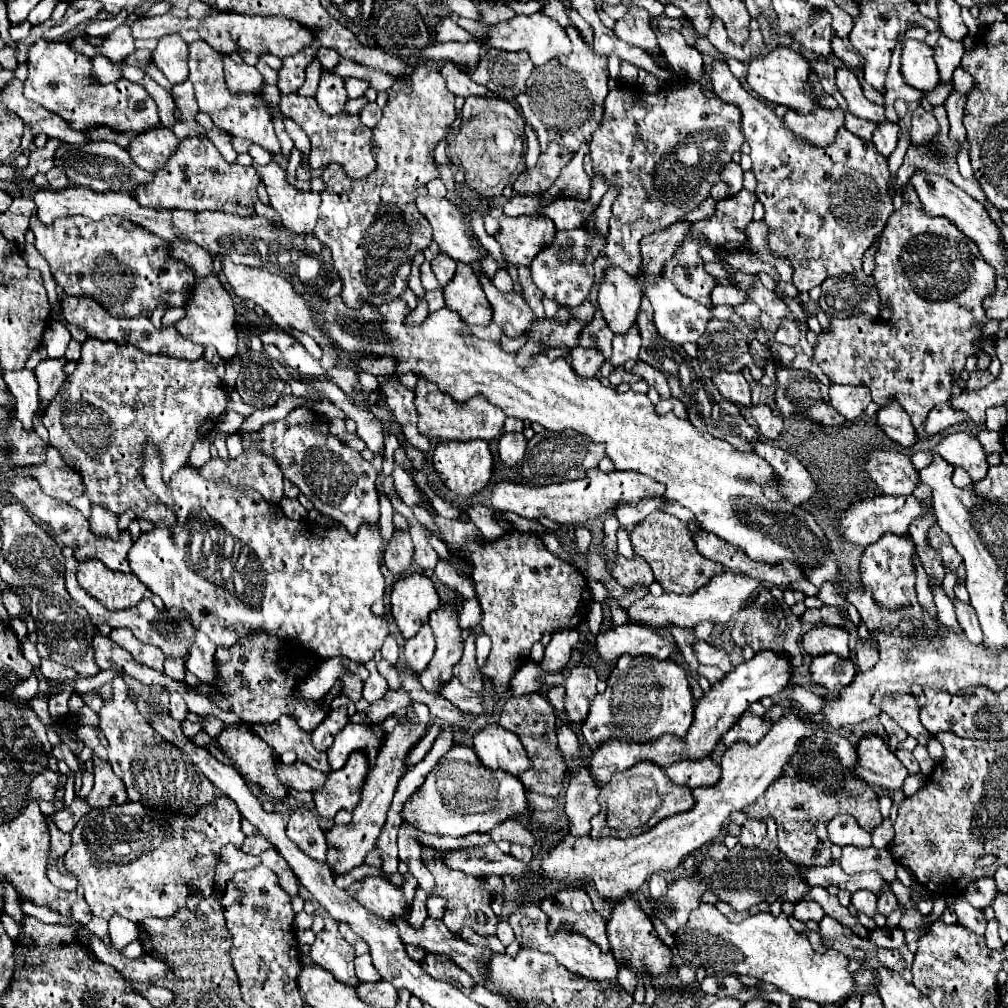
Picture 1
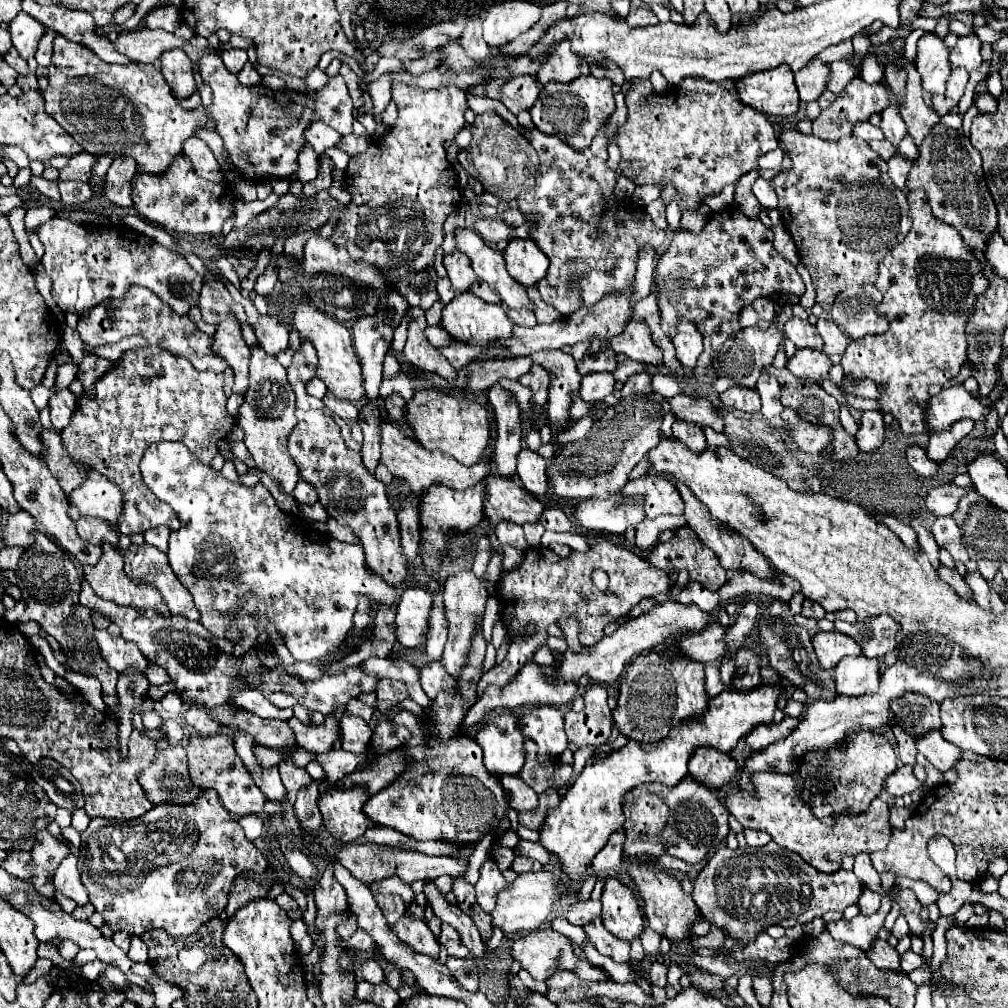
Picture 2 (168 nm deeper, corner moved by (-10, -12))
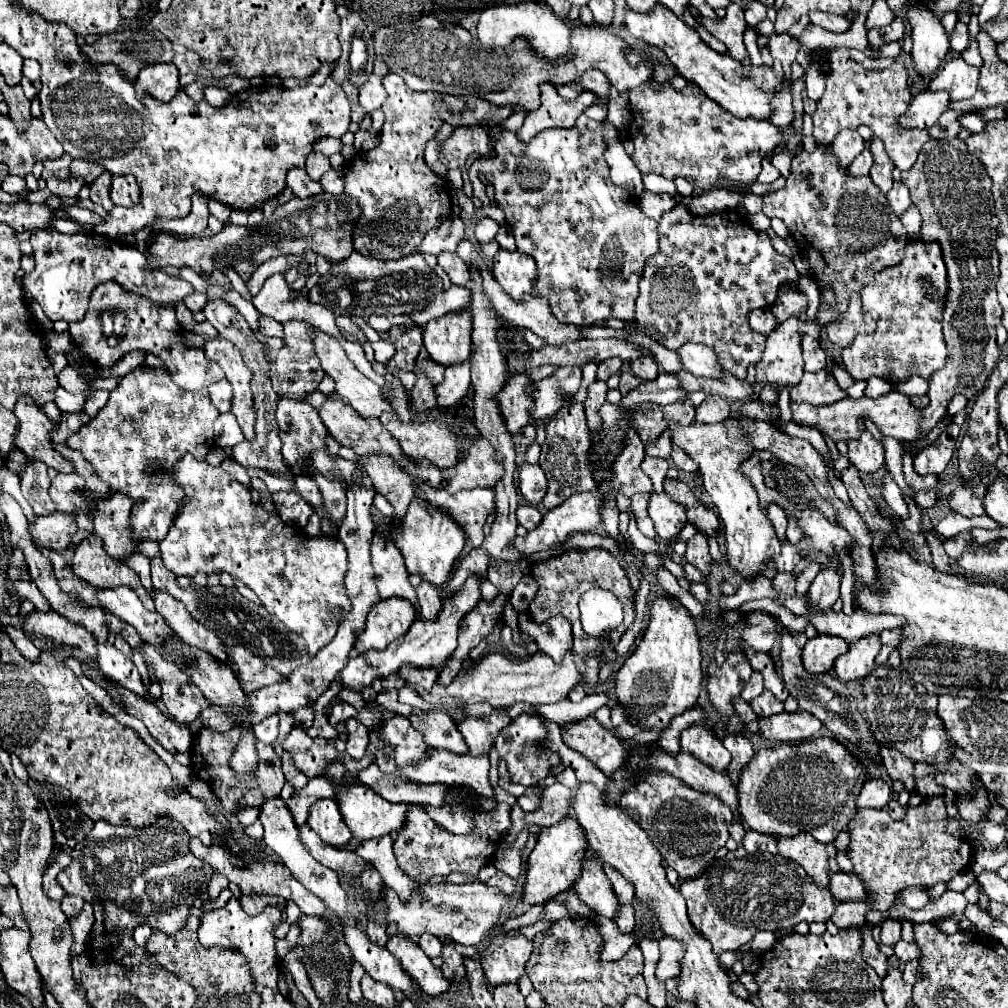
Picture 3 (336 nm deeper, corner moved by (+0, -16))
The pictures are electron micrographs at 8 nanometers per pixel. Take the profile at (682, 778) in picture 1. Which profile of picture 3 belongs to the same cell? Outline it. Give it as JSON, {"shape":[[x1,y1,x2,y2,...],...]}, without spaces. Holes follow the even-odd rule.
{"shape":[[687,728,687,732,681,736,681,750,693,754,715,772,725,772,731,762,729,750,723,746,717,734,707,732,707,728]]}

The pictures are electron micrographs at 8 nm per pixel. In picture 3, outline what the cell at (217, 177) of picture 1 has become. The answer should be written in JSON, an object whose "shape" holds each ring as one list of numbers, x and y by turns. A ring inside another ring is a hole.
{"shape":[[113,176,111,200,117,206,125,206,125,208,137,206,141,202,141,194,135,184,135,178,133,176]]}

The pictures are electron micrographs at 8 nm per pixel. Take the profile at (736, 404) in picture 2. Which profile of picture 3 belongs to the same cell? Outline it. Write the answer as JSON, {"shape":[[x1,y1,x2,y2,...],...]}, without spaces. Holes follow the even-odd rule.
{"shape":[[707,398,707,400,703,400,697,406,695,420,697,422,705,422,705,424,721,422,721,420,725,420,729,416,729,412,731,412,731,402,729,400,723,400,723,398]]}

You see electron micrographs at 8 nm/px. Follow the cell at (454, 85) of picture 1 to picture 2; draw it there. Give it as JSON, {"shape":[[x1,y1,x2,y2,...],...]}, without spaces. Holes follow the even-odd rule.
{"shape":[[467,96,467,104,475,114,489,112,489,110,497,112,505,122,513,124,513,128,517,128,539,154,539,174,535,176,535,180,537,180,535,188,531,192,527,192,525,196,517,196,517,204,525,216,525,222,535,224,529,230,529,238,547,254,547,258,551,262,547,276,541,282,537,282,537,290,539,290,541,298,547,304,551,304,559,314,569,316,569,314,577,312,579,308,591,308,595,302,599,302,609,292,629,288,629,284,633,284,633,280,635,280,637,258,639,258,641,246,649,244,651,248,661,252,665,246,665,230,657,228,651,222,647,212,643,212,643,218,639,220,639,216,631,204,621,204,617,200,617,196,615,196,617,172,607,166,607,158,609,158,607,122,609,122,609,118,601,124,591,146,585,148,583,152,579,152,579,150,573,150,571,146,567,146,565,142,561,142,559,136,553,136,553,134,547,136,547,134,541,134,539,130,525,130,523,126,519,126,515,114,509,112,499,100,483,98,483,96],[605,276,613,276,615,284,609,284,605,280]]}

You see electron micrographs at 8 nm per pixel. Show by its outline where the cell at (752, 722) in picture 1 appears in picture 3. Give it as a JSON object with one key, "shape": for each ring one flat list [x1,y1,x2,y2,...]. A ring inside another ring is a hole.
{"shape":[[807,710,795,714,779,712,769,718,759,718,759,734,771,742,795,742,811,738,823,724]]}

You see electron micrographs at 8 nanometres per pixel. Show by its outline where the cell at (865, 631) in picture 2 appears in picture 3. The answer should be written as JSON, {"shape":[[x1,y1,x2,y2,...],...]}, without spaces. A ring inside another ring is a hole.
{"shape":[[895,628,895,630,883,630,881,634,879,634,879,640,881,640,881,652,879,652,879,656,887,662,887,658,889,658,889,654,895,650,895,646,897,646,897,642,901,640,901,630,899,628]]}

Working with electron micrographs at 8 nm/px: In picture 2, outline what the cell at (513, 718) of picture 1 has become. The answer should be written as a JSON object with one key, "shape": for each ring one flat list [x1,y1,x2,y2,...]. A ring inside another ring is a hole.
{"shape":[[525,740,525,766,521,768,519,776,537,794,545,792,551,786,555,790,561,790,563,786,571,786,573,780,575,780,573,768,559,764,559,760,553,760,545,766,539,766,539,762,537,762,537,744,533,744,533,740]]}

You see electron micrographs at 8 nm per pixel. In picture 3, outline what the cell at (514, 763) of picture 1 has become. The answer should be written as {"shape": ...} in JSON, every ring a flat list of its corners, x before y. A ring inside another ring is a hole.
{"shape":[[495,710,489,718,465,718,459,724,459,732,465,738,469,752,473,756,481,756,481,754,489,754,497,734,509,724,511,718,503,710]]}

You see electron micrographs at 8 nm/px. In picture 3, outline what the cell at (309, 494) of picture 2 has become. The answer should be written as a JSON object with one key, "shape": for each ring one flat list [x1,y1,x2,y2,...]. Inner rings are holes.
{"shape":[[297,476,295,480,295,492,313,508,317,508,321,504,321,496,319,496,319,488,313,480,309,480,309,476]]}

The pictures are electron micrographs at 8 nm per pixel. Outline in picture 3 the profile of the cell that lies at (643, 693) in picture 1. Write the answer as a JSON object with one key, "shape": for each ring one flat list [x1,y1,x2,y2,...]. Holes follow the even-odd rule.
{"shape":[[653,600,649,628,615,676,615,696,619,706,625,710,627,720,645,730,661,732,667,728,671,718,697,704,701,678,699,636,693,616,677,600]]}

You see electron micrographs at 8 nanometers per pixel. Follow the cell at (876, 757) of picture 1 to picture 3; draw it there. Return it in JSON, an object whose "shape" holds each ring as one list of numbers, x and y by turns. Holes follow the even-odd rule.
{"shape":[[829,736,763,748,741,770,743,800,739,812,743,812,747,830,777,836,809,832,819,842,833,842,855,816,855,800,865,778,867,766]]}

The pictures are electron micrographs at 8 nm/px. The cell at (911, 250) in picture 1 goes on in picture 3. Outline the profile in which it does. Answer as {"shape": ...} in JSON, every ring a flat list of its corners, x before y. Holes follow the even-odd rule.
{"shape":[[921,238,909,240,901,264,877,272,875,278,859,290,863,310,877,322,877,332,871,336,857,336,851,346,843,348,843,368,855,380,879,376,893,386,907,382,913,374,931,380,947,360,947,346,943,340,947,290,947,268,939,244,923,242]]}

